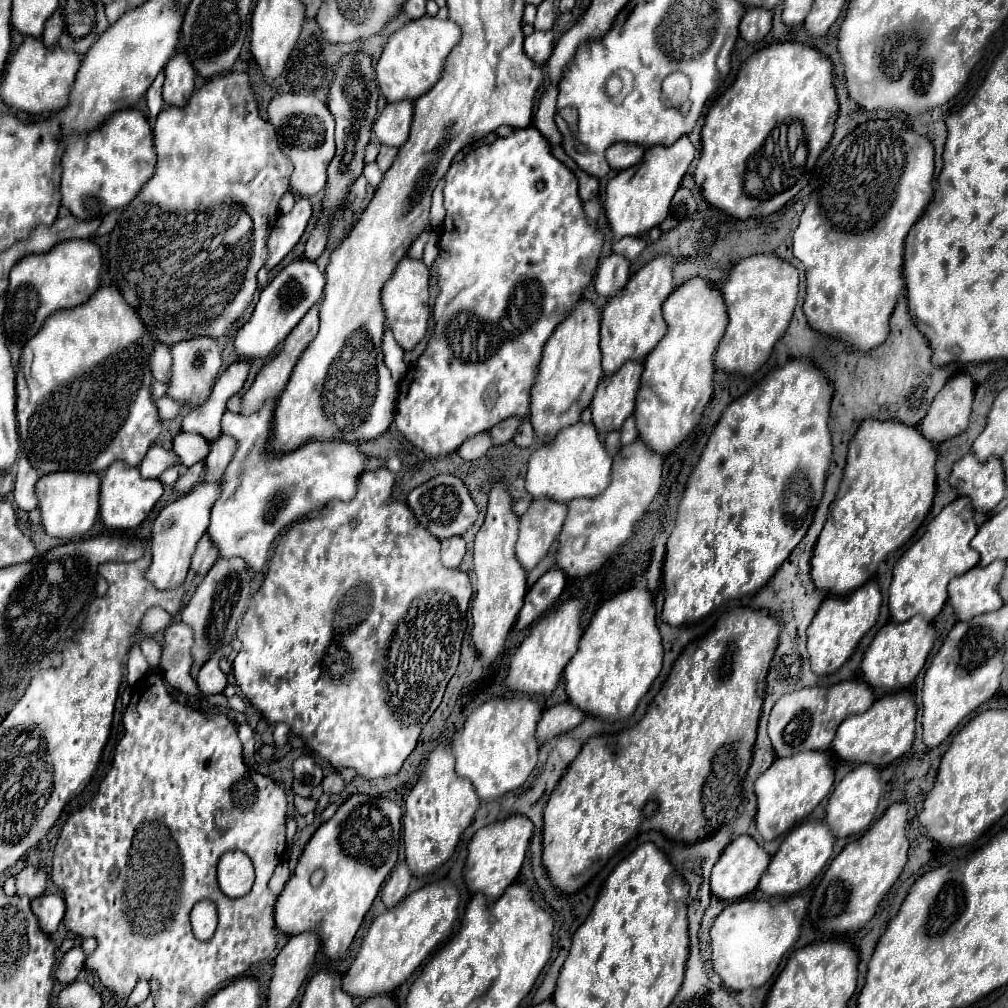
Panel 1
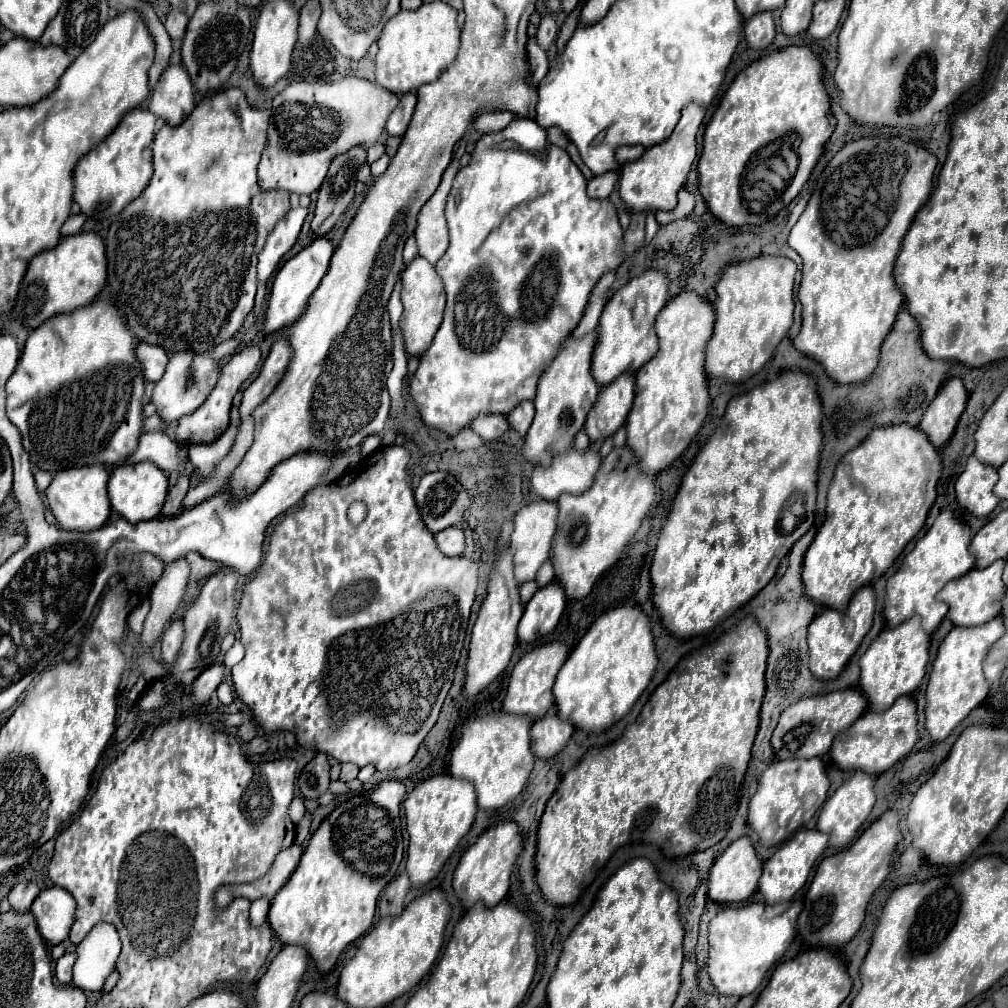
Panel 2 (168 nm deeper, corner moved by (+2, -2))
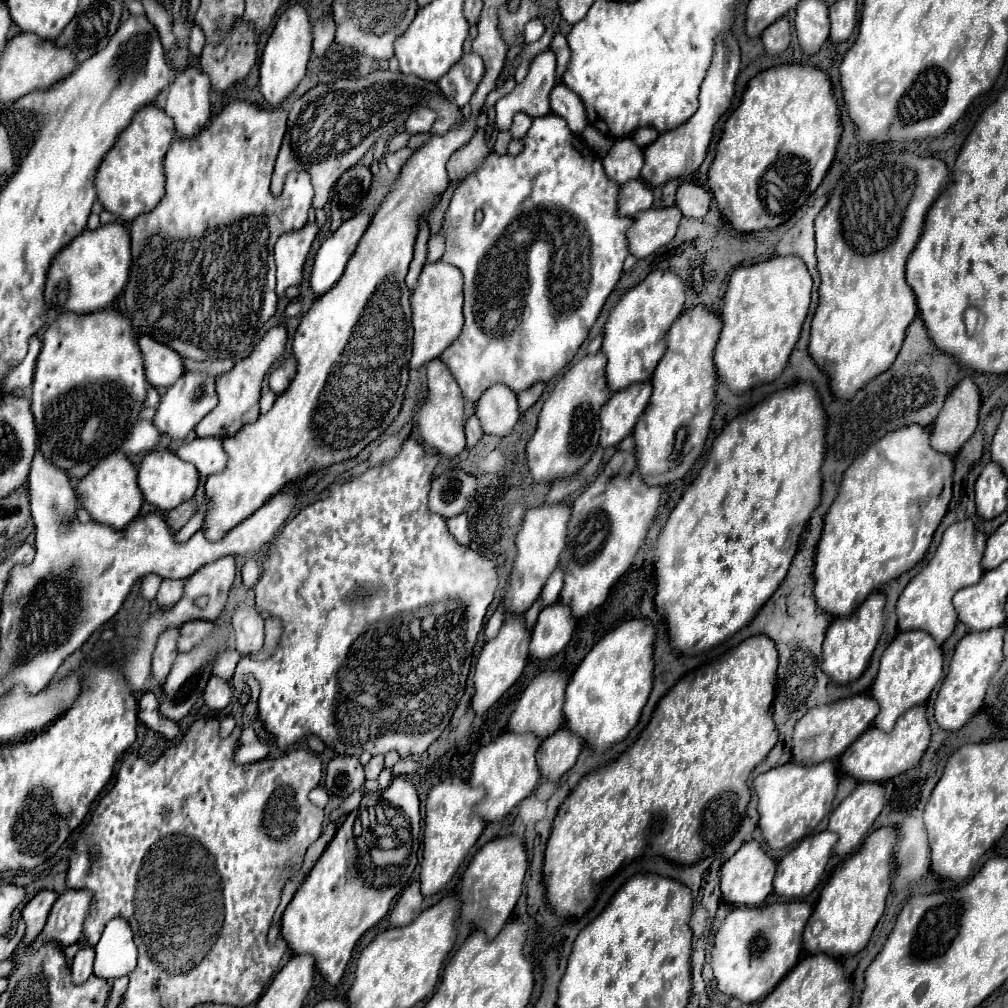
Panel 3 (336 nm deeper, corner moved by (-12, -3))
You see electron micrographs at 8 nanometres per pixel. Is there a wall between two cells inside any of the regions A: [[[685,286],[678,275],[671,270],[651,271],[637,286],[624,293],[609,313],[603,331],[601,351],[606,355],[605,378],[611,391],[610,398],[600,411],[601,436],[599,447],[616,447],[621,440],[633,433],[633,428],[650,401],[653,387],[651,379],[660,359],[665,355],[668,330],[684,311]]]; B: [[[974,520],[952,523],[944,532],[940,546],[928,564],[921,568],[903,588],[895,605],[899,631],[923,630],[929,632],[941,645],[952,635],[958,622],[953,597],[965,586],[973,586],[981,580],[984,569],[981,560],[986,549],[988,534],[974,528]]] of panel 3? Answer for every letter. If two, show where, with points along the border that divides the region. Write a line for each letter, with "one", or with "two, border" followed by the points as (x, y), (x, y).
A: two, border (650, 381), (633, 383), (611, 393)
B: one

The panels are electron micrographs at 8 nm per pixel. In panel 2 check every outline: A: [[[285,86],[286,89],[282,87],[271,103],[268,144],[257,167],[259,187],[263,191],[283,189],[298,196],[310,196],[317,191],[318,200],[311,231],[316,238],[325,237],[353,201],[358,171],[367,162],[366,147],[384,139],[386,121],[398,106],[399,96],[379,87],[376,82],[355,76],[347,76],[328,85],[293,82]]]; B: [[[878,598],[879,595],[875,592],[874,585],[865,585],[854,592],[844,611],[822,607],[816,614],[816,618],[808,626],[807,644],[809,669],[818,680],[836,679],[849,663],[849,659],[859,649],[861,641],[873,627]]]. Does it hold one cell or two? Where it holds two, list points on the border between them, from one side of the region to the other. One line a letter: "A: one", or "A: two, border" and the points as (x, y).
A: two, border (365, 147), (361, 144), (355, 144), (341, 152), (329, 164), (317, 191)
B: one

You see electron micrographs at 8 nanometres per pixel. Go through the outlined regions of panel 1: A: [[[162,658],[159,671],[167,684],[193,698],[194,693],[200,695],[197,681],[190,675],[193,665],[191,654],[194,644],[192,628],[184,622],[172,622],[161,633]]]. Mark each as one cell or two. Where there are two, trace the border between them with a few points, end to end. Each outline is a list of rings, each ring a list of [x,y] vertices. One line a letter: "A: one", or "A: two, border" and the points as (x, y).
A: one

